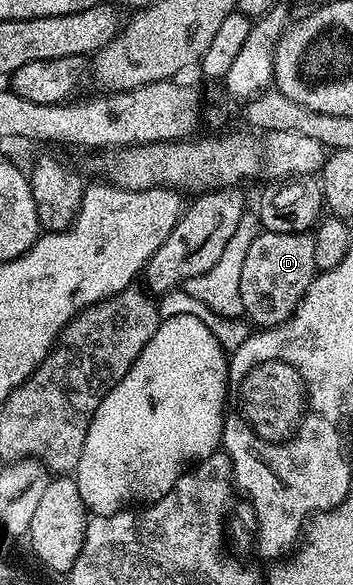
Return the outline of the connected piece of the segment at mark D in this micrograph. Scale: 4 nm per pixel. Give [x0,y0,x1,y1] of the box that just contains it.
[240,230,317,329]

